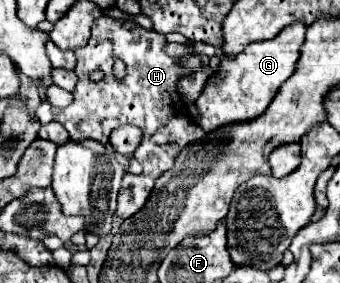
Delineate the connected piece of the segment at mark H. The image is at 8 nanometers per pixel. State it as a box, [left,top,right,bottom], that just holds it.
[53,17,207,219]

